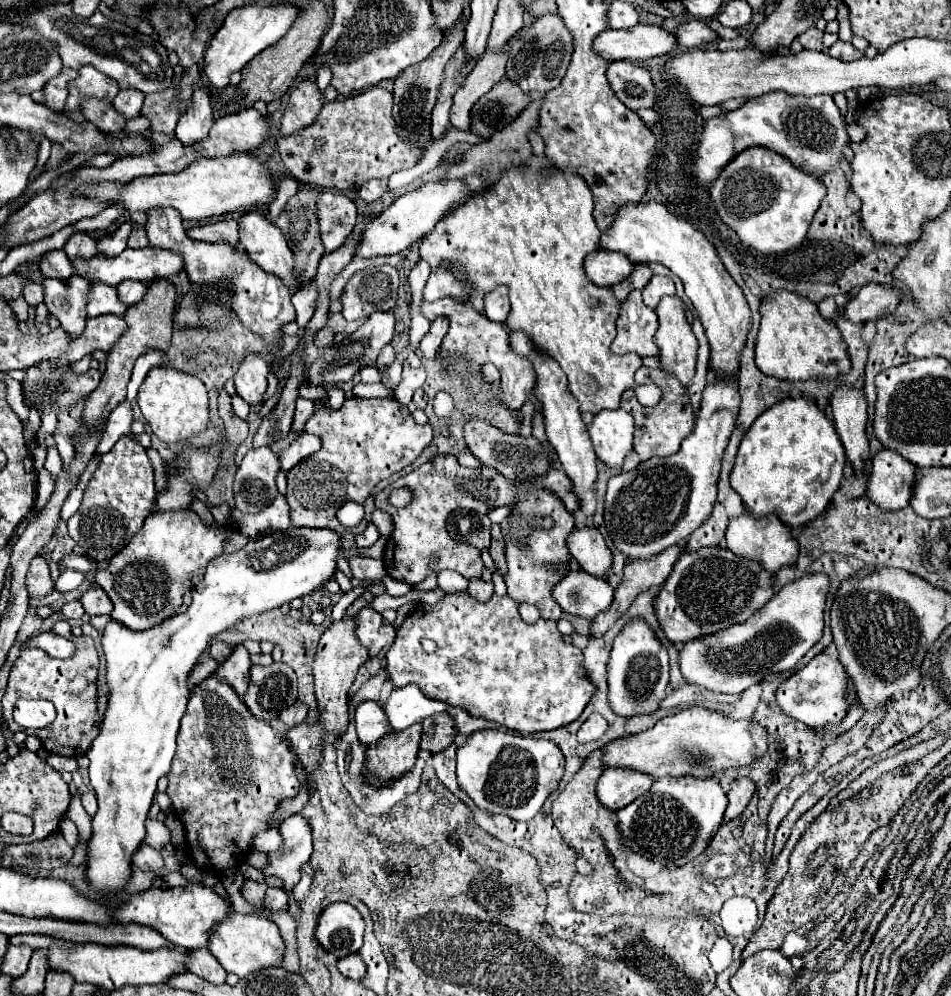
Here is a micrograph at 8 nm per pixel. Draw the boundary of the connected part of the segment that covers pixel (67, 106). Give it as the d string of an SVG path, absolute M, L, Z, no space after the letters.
M84 65L84 67L80 67L78 77L70 83L68 91L70 91L70 95L68 95L66 103L64 103L64 109L58 111L58 113L66 115L76 125L86 125L88 121L82 115L82 103L86 99L90 99L90 97L112 103L114 97L118 95L120 87L118 87L118 83L114 79L102 75L92 65Z

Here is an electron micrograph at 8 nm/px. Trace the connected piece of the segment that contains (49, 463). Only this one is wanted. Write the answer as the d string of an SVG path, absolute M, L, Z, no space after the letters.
M48 447L48 457L46 457L44 467L52 473L54 479L58 477L58 471L62 469L62 457L60 457L60 453L58 453L56 447Z

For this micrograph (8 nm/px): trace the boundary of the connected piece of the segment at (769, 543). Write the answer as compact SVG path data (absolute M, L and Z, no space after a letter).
M744 513L740 517L734 517L728 523L724 539L726 539L726 547L734 555L756 559L772 575L776 575L786 565L794 565L798 559L798 541L792 537L790 527L786 527L776 515L766 515L762 519L756 519L750 513Z

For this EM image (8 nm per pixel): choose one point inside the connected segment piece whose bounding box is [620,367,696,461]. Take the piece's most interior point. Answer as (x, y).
(659, 431)

